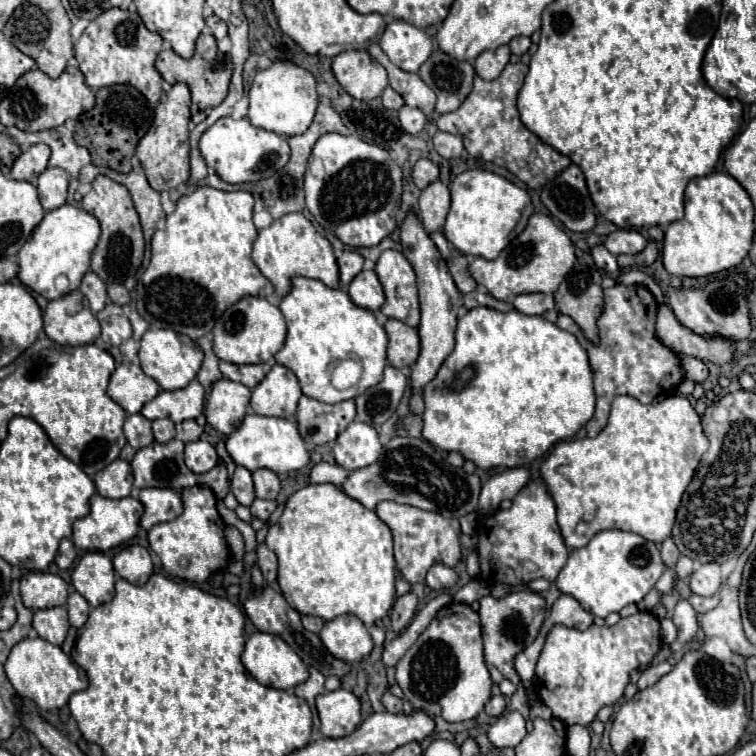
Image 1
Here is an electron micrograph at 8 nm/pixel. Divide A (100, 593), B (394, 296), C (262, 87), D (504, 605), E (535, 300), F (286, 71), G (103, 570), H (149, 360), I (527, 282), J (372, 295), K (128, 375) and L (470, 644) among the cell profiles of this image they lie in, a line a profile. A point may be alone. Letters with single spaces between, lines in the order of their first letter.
A G
B
C F
D
E
H
I
J
K
L

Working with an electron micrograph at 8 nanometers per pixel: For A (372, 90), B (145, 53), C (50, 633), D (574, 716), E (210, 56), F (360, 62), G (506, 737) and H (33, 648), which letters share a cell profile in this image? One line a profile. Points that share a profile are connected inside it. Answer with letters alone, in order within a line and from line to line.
A F
B
C
D
E
G
H

